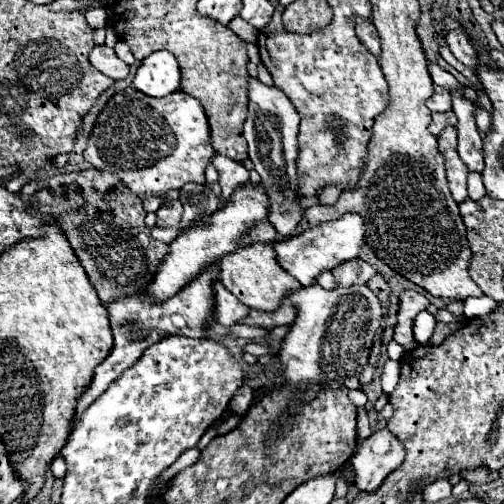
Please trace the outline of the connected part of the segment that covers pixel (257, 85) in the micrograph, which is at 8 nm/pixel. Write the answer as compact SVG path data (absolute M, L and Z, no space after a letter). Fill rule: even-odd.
M248 77L248 117L244 121L244 139L248 143L248 157L252 159L254 169L262 177L262 183L264 183L268 195L274 191L274 177L272 177L270 169L264 165L264 159L262 159L262 153L260 153L260 137L276 137L276 135L280 137L280 141L282 141L282 157L284 157L284 163L286 163L284 177L292 179L292 185L296 185L294 161L298 157L298 153L296 153L298 123L300 123L300 117L298 117L298 113L296 113L296 109L292 105L292 101L278 87L274 87L274 85L270 87L270 85L264 85L262 81L254 79L254 77ZM262 115L266 115L268 119L260 121Z

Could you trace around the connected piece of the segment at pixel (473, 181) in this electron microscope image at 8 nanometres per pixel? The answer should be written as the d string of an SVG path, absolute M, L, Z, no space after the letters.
M470 171L468 173L468 197L470 199L482 199L484 195L486 195L486 191L484 191L484 183L480 179L480 173Z

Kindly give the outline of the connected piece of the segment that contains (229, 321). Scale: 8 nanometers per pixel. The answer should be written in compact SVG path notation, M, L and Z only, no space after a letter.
M214 279L214 321L222 325L234 325L244 315L248 315L248 307L242 305L226 287L220 283L220 279Z

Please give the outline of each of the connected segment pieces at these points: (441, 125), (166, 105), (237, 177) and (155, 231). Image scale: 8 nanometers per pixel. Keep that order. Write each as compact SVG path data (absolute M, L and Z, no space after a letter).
M452 111L432 113L432 123L430 123L430 133L432 135L440 135L440 131L446 129L448 125L456 125L456 115Z
M128 87L114 93L98 113L82 155L92 167L120 175L124 187L136 197L166 197L168 191L180 189L186 183L204 183L204 169L214 149L200 101L184 91L156 99Z
M214 155L212 165L216 167L216 171L220 175L220 179L218 179L218 183L222 187L220 201L226 203L226 199L232 195L232 191L238 185L248 181L248 171L246 171L246 167L242 163L236 163L236 161L232 161L232 159L224 157L224 155Z
M152 227L150 229L150 235L158 241L164 241L164 243L170 243L176 235L178 235L178 229L160 229L160 227Z

